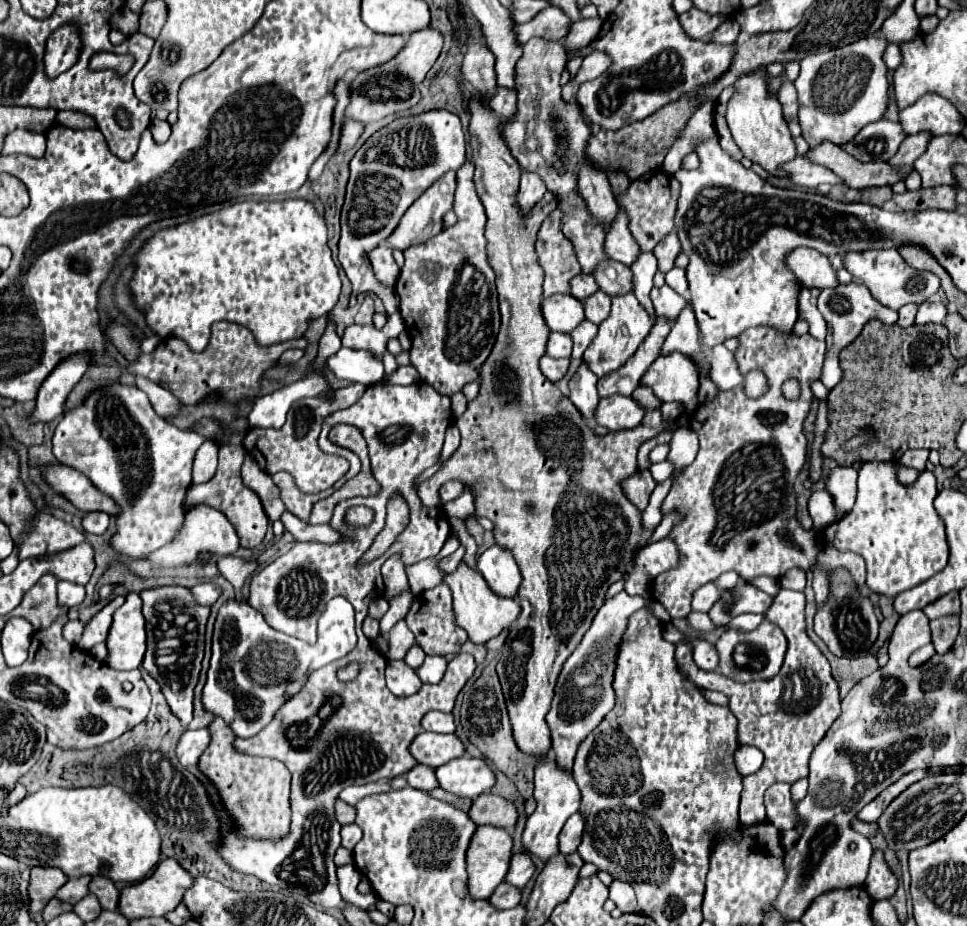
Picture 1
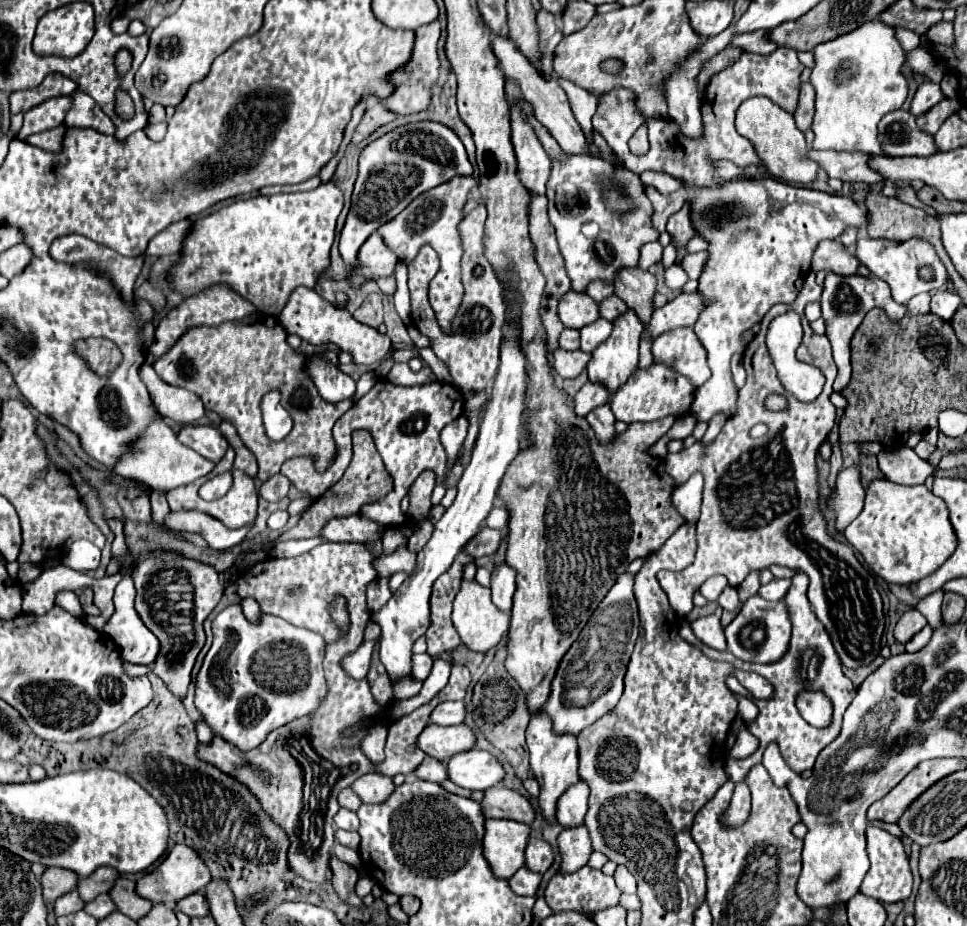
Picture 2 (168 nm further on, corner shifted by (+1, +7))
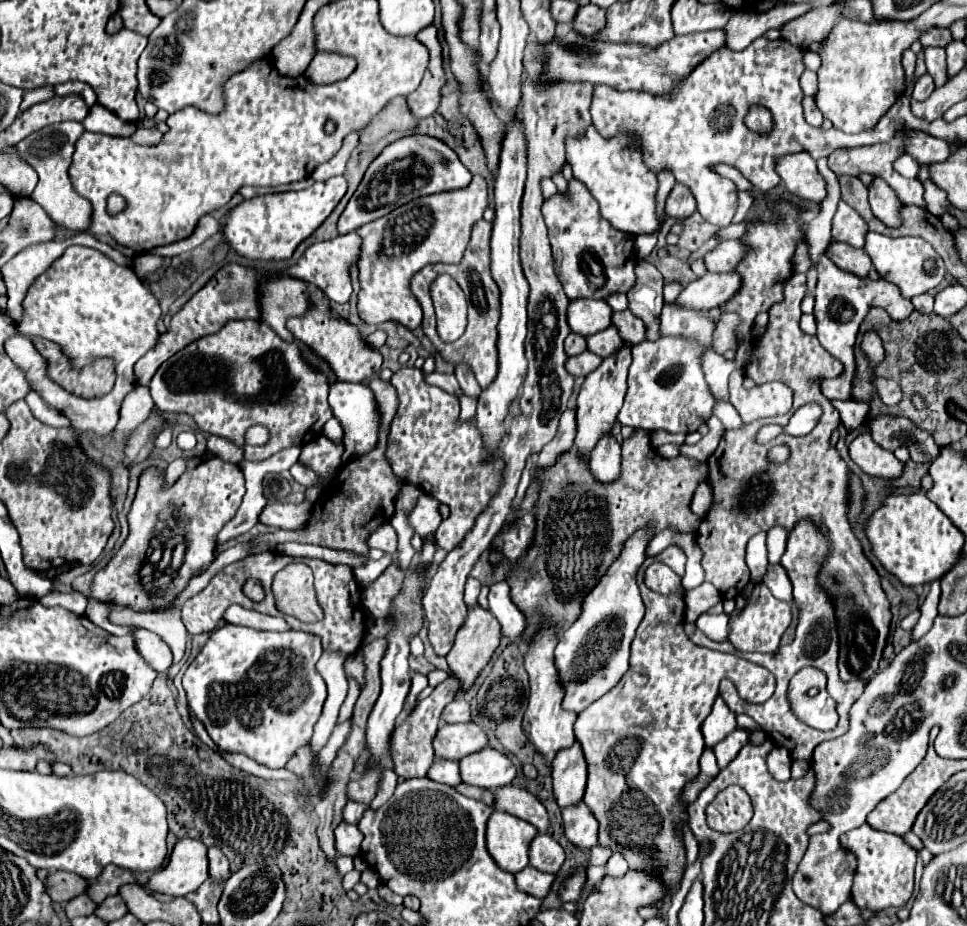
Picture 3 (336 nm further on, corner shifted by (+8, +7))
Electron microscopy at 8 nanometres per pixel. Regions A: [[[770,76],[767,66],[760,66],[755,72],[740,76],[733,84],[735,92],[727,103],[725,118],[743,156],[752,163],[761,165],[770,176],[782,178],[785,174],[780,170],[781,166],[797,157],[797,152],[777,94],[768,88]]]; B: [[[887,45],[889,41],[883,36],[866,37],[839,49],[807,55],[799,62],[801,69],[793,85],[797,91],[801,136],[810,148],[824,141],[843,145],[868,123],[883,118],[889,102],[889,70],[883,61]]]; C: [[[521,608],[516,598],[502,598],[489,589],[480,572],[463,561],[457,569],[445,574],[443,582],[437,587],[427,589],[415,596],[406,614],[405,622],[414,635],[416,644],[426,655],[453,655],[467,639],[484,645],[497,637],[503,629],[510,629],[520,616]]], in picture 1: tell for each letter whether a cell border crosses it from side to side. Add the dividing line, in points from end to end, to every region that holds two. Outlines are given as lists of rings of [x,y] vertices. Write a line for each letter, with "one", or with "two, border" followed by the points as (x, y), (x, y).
A: one
B: one
C: two, border (442, 583), (451, 593), (455, 622), (464, 630), (469, 638)

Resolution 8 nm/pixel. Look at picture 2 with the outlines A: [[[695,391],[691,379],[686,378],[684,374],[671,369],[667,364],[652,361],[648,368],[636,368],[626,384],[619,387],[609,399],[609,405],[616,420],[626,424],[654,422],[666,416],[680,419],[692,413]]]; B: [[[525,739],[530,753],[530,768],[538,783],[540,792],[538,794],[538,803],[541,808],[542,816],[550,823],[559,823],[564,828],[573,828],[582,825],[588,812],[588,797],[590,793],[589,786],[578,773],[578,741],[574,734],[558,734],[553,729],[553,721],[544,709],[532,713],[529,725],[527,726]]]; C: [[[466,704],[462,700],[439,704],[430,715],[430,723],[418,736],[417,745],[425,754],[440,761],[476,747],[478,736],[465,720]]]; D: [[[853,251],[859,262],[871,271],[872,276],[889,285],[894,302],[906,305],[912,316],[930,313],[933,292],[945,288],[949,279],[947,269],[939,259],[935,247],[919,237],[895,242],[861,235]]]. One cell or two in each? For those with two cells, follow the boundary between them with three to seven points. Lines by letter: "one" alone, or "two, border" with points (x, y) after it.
A: one
B: two, border (579, 779), (569, 785), (558, 796), (555, 805), (556, 822)
C: two, border (430, 723), (439, 725), (462, 723)
D: two, border (932, 293), (918, 293), (906, 305)

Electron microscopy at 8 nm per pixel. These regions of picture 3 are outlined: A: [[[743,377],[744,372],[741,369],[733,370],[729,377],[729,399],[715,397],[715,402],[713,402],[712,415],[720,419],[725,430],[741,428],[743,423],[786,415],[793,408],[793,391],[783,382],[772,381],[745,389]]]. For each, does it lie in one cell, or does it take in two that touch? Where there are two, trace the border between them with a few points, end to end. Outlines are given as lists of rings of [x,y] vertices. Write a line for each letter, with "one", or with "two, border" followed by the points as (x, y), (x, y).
A: two, border (729, 399), (737, 411), (742, 423)

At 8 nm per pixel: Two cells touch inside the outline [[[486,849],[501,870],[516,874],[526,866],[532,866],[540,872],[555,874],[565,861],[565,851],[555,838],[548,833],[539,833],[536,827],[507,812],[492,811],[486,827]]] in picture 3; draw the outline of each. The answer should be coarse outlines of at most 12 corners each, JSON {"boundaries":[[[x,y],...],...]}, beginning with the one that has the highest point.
{"boundaries":[[[492,811],[486,849],[501,870],[529,865],[538,834],[529,822]],[[548,833],[529,847],[529,866],[555,874],[565,851]]]}

